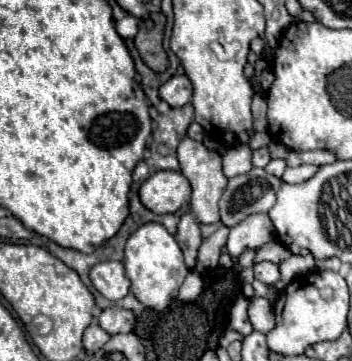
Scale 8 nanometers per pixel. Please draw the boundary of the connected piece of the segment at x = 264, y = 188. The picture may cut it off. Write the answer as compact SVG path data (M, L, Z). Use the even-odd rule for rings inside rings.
M252 168L248 174L230 178L220 198L222 224L232 228L250 214L268 212L276 202L276 190L280 182L280 178L270 176L262 168Z

